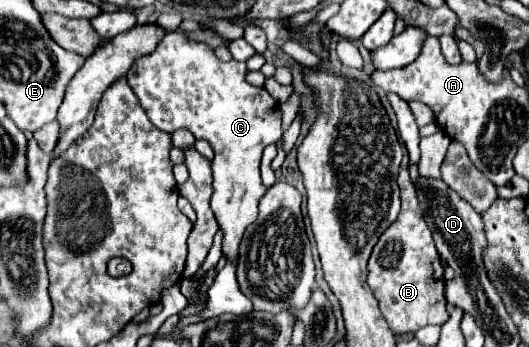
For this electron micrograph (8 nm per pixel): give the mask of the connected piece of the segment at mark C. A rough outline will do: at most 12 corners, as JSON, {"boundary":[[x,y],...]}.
{"boundary":[[185,33],[127,81],[161,131],[215,151],[211,209],[237,263],[267,187],[277,101]]}

